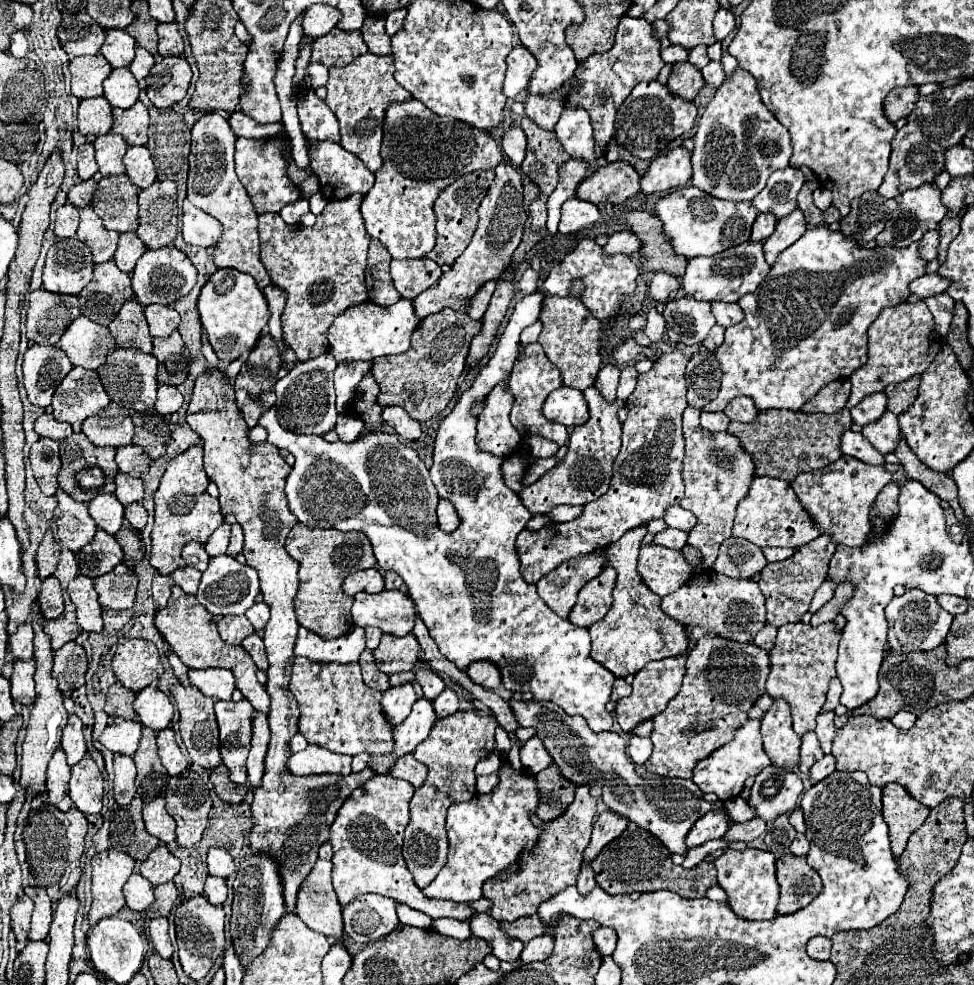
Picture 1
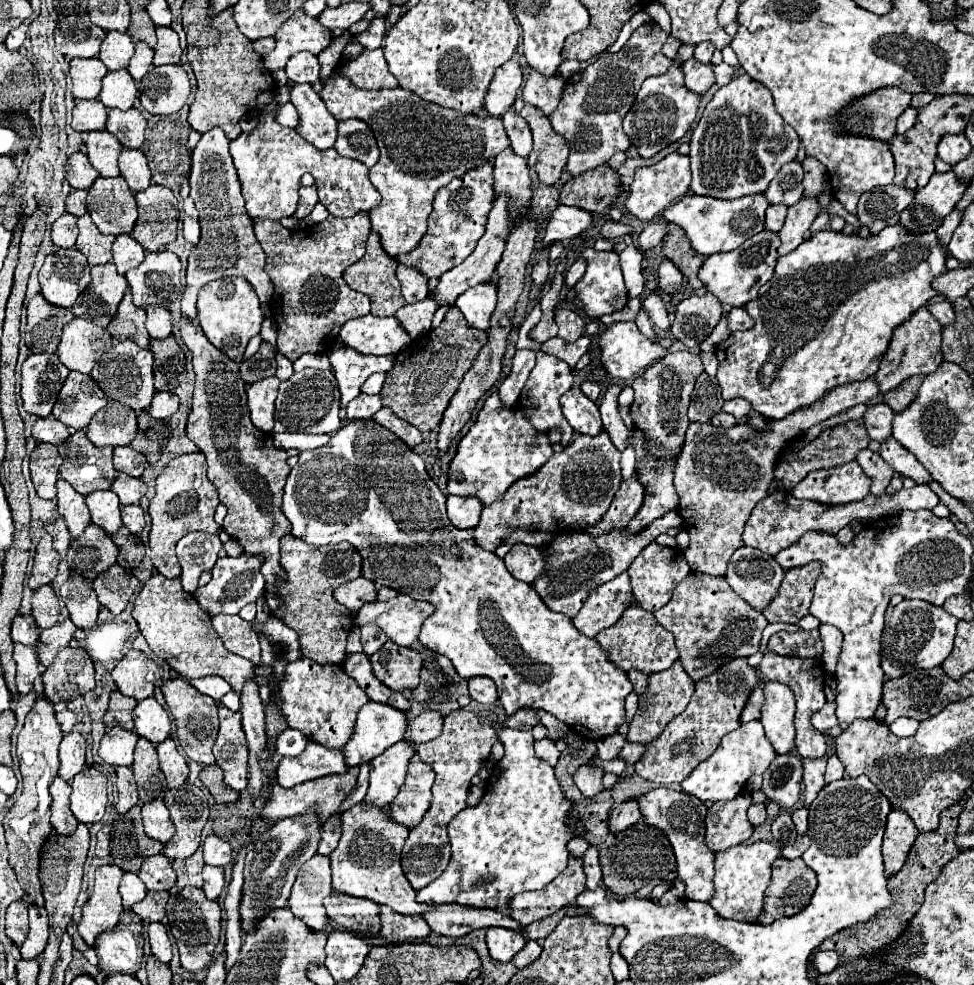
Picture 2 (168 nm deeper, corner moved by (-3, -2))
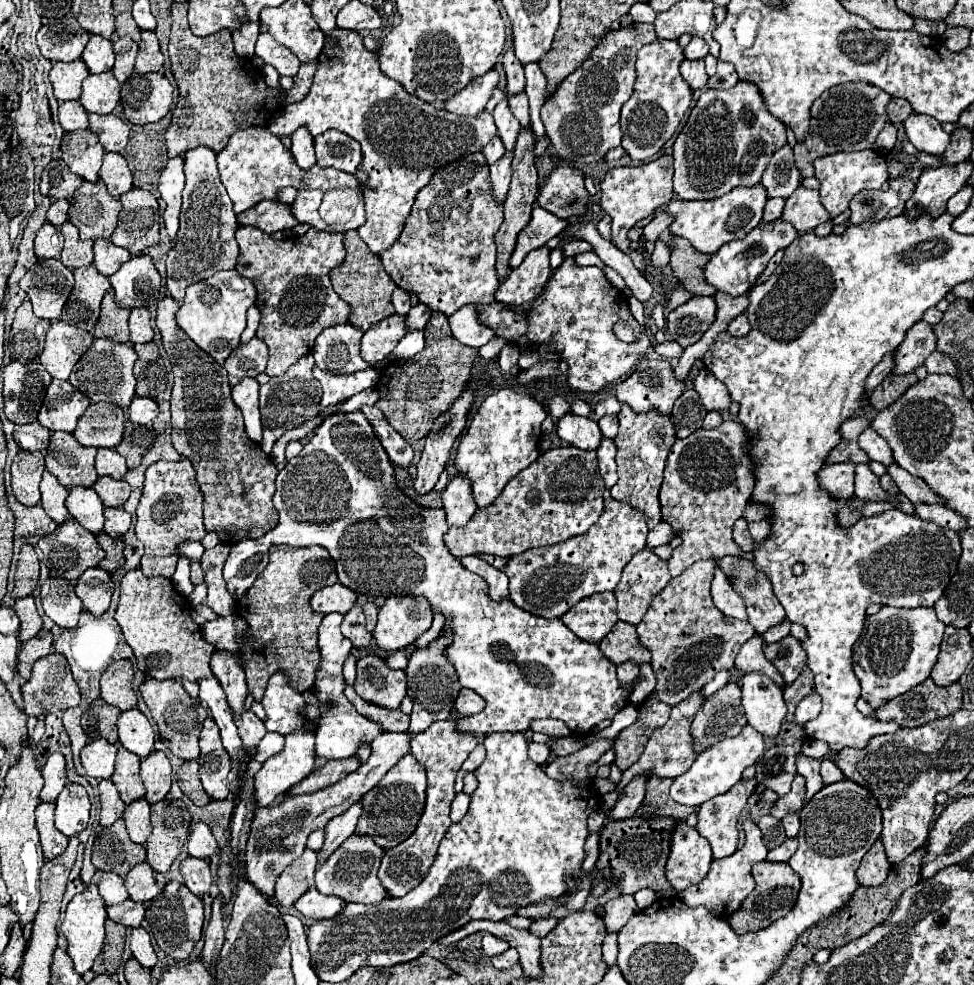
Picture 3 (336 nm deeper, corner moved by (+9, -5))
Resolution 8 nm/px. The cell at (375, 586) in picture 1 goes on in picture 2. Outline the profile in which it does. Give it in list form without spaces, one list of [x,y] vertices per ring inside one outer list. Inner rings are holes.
[[[361,576],[357,580],[351,580],[351,582],[335,588],[333,596],[345,608],[349,608],[351,612],[357,612],[367,602],[375,602],[377,600],[377,590],[375,590],[375,584],[371,580],[365,580]]]

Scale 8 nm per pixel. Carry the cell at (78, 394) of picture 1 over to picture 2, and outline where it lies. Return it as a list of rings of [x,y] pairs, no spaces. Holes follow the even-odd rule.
[[[69,372],[51,414],[67,428],[83,430],[91,422],[93,414],[99,412],[105,404],[107,396],[91,376]]]

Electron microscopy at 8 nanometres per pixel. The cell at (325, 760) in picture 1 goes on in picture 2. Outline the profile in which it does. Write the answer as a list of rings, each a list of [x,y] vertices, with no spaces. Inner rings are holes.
[[[309,740],[307,748],[299,756],[281,758],[277,766],[277,782],[283,788],[293,788],[295,784],[323,778],[329,774],[343,774],[347,770],[343,754],[335,748],[319,746],[319,742]]]

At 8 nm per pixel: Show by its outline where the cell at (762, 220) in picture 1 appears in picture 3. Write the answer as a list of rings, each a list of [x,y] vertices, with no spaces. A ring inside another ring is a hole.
[[[767,199],[765,211],[763,211],[763,223],[777,221],[783,213],[783,205],[785,205],[785,199]]]

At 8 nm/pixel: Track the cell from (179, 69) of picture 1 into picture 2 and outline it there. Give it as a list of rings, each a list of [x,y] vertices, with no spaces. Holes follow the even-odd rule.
[[[151,66],[137,84],[141,106],[159,116],[175,114],[189,96],[189,78],[181,66]]]

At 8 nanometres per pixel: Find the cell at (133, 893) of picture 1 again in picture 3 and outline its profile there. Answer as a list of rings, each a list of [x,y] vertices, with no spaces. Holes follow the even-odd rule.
[[[103,873],[101,881],[97,885],[99,885],[99,895],[105,899],[107,905],[117,905],[117,903],[129,899],[129,893],[123,885],[123,879],[115,873]]]

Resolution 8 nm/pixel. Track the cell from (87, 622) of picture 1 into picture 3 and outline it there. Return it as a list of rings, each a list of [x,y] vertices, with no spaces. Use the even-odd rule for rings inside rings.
[[[53,577],[41,585],[41,603],[55,625],[73,629],[83,611],[81,599],[75,595],[75,585],[67,579]]]

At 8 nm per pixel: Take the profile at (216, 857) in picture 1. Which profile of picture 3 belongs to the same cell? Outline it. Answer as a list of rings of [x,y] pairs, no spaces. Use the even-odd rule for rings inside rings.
[[[197,823],[193,827],[187,841],[187,849],[189,849],[189,855],[197,859],[209,859],[217,851],[217,841],[205,823]]]

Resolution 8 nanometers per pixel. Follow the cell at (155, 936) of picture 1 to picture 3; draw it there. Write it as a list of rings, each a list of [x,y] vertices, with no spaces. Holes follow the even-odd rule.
[[[137,927],[131,931],[131,951],[133,951],[133,957],[149,969],[157,963],[157,955],[151,945],[151,937],[143,927]]]

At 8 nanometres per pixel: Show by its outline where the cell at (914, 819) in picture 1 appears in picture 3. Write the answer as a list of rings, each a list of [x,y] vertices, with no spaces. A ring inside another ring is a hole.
[[[881,839],[873,843],[873,847],[865,853],[859,869],[857,869],[857,877],[859,877],[859,885],[881,885],[885,883],[887,875],[889,875],[891,863],[887,861],[885,849]]]

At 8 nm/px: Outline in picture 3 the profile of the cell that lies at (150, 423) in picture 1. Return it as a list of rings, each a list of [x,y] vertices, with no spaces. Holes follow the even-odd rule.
[[[125,421],[123,441],[115,447],[115,451],[127,459],[129,469],[135,469],[135,467],[139,467],[143,455],[153,445],[153,441],[155,441],[155,435],[149,427]]]

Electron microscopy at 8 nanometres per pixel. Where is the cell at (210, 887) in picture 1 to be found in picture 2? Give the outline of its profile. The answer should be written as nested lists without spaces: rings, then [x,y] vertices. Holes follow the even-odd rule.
[[[203,866],[203,892],[209,900],[217,900],[221,890],[225,888],[225,880],[223,880],[223,868],[217,866]]]

